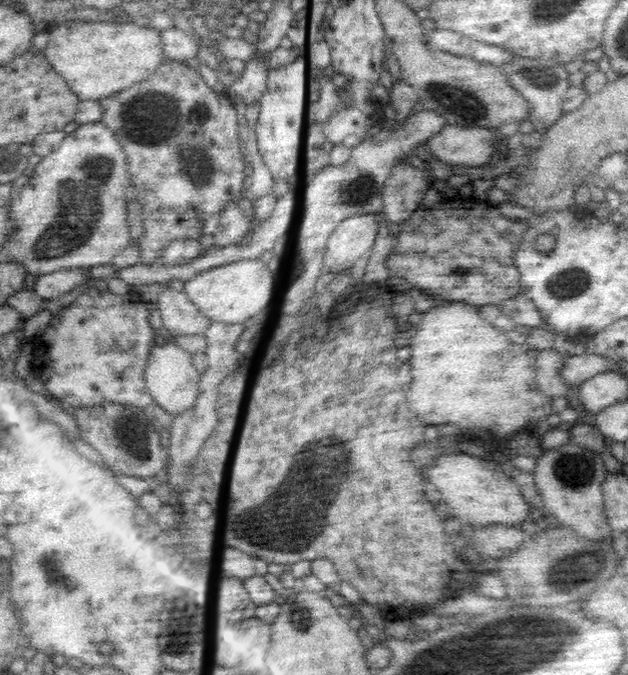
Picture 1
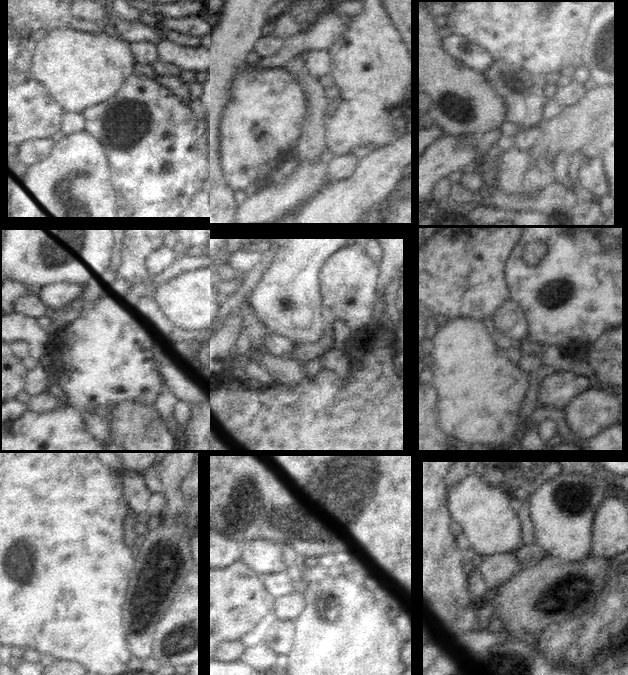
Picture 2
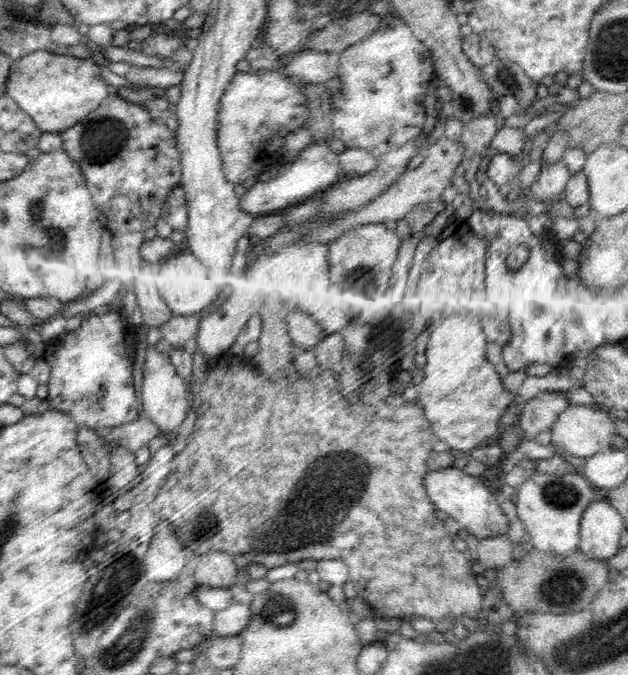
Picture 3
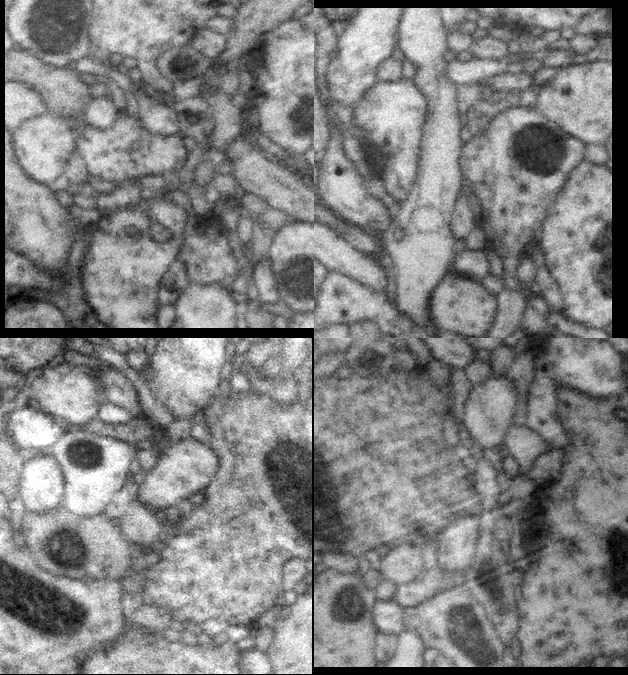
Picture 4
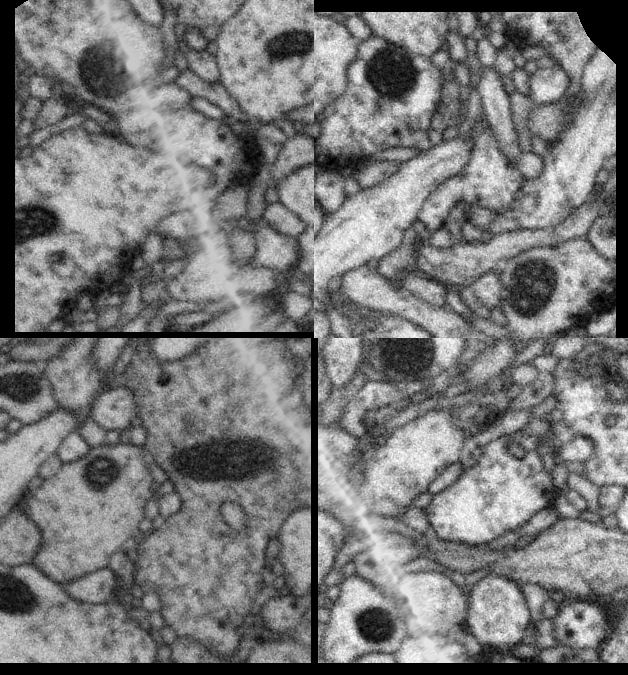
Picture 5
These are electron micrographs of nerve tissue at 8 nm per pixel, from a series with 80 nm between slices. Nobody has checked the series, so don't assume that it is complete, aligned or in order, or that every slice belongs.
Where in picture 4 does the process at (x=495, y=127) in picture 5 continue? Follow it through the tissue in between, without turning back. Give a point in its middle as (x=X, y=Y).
(x=475, y=72)

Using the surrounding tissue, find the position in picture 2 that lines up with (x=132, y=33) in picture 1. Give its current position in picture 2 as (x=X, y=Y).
(x=110, y=41)

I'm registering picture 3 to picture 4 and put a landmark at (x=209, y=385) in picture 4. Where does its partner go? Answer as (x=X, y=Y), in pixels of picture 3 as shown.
(x=431, y=409)

